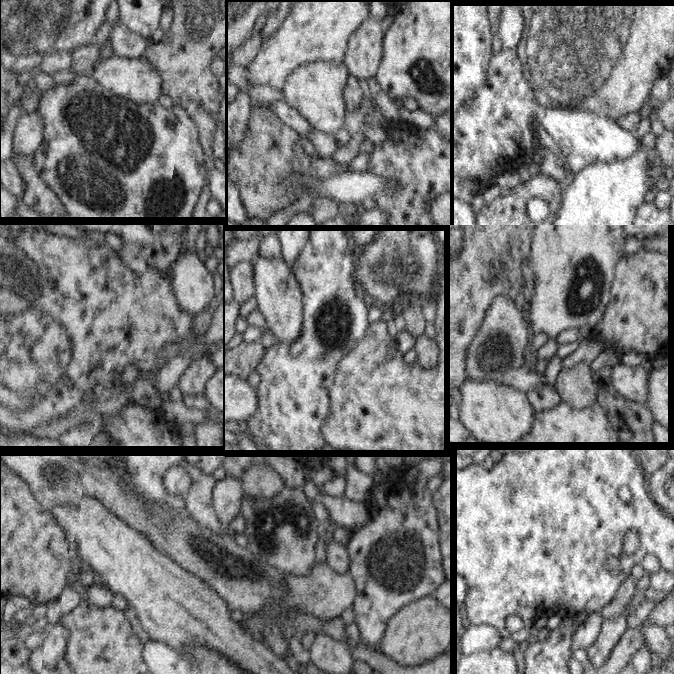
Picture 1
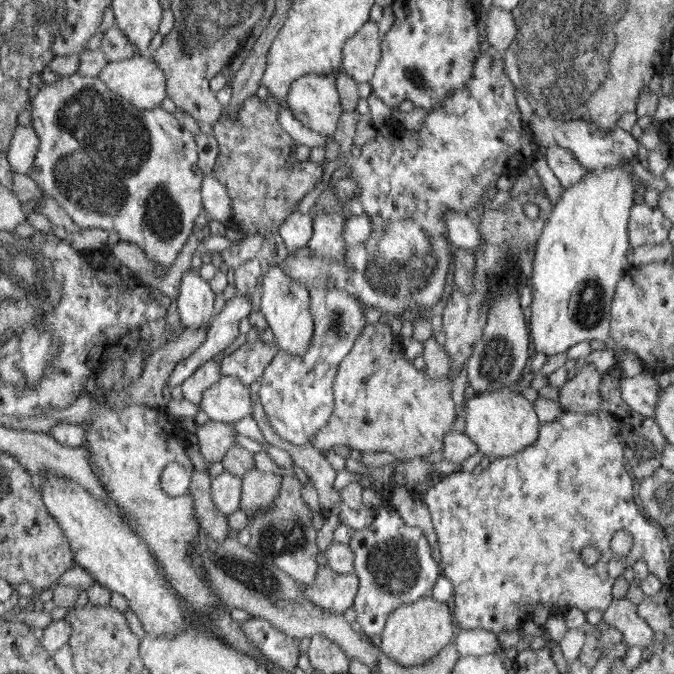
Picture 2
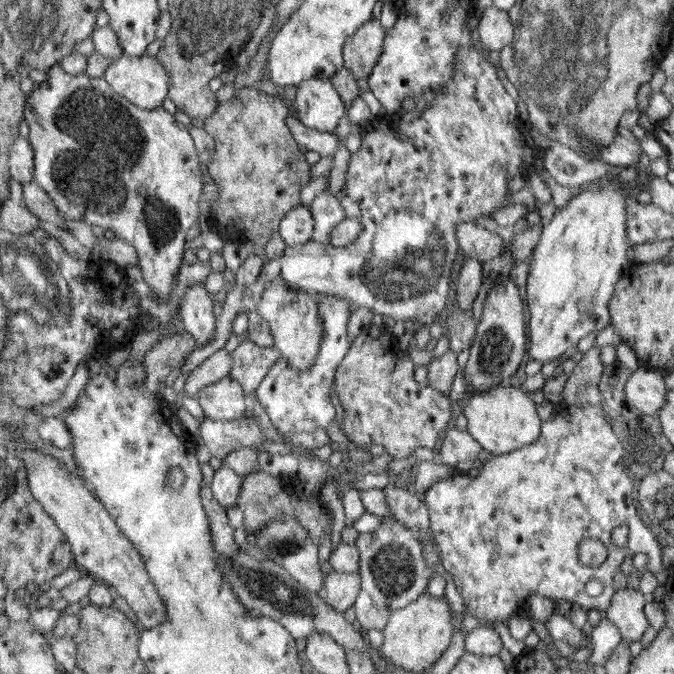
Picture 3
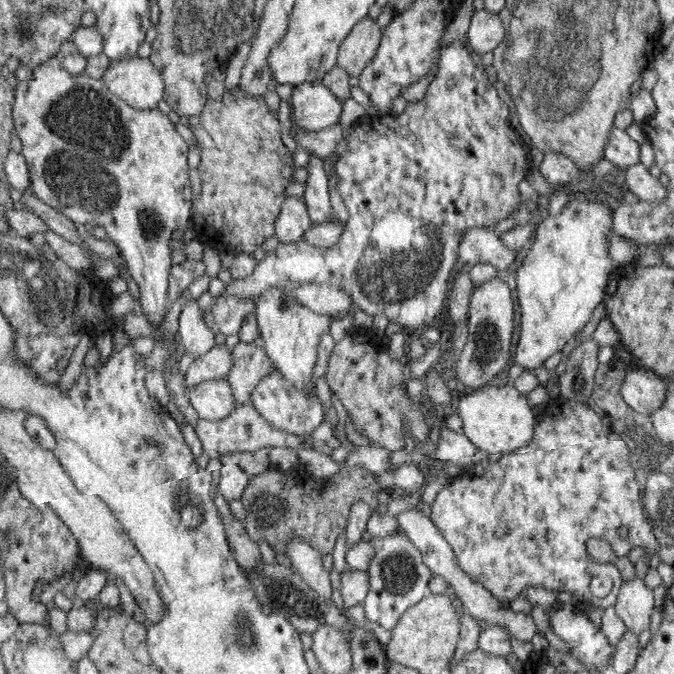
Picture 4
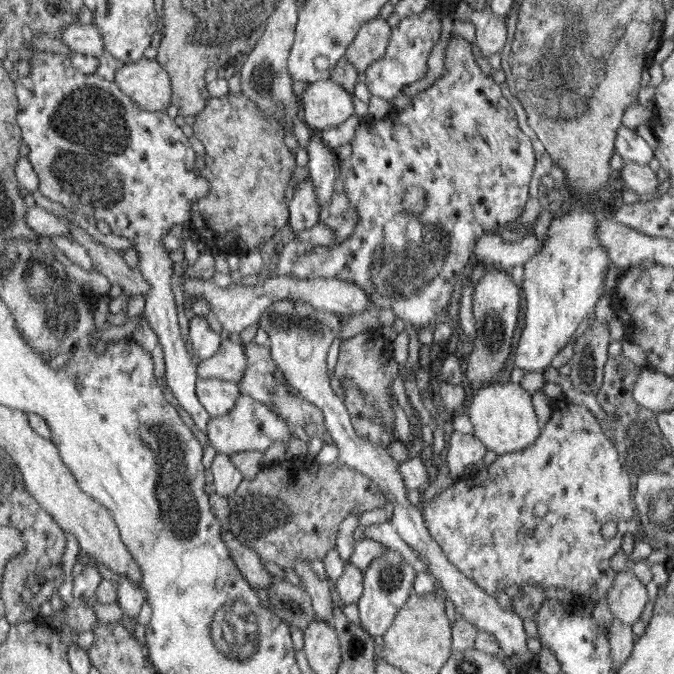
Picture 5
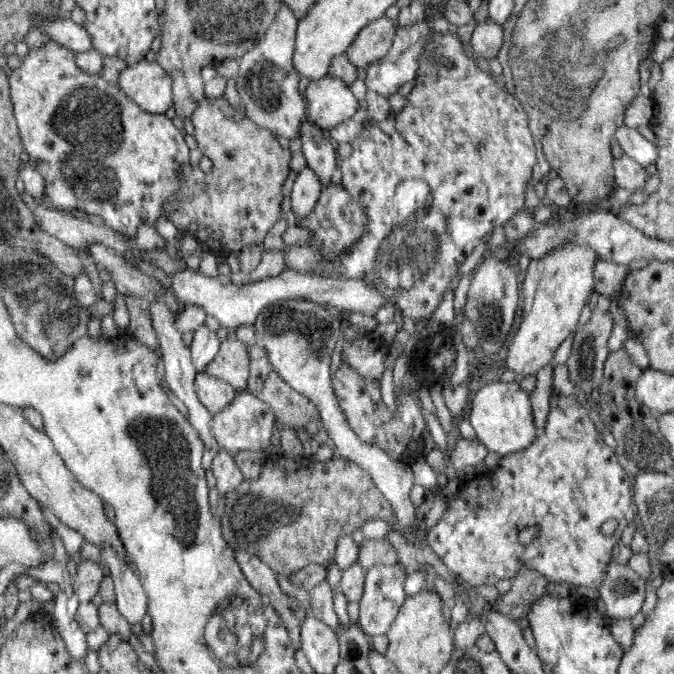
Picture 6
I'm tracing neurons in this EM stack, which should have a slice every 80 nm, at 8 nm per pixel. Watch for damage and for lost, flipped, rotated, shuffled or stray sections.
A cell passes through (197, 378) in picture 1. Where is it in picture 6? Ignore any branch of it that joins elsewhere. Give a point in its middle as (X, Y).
(231, 364)

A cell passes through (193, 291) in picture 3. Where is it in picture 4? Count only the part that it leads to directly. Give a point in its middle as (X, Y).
(197, 339)

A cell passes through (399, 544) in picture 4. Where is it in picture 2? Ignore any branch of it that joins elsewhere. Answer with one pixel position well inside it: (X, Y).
(394, 564)

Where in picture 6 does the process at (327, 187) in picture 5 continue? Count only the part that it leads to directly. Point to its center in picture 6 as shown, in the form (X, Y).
(318, 155)

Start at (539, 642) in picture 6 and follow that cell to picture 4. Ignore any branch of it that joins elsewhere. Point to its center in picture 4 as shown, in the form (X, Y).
(589, 646)

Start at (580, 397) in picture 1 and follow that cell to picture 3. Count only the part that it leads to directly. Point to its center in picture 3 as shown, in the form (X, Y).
(581, 389)

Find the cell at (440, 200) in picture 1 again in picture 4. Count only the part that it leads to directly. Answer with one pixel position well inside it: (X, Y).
(478, 247)

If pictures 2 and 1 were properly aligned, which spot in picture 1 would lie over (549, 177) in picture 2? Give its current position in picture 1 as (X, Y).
(555, 176)

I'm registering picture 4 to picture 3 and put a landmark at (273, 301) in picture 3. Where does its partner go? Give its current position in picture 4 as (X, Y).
(266, 302)

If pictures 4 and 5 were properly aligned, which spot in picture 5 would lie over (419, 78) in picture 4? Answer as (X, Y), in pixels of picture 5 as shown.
(426, 77)

